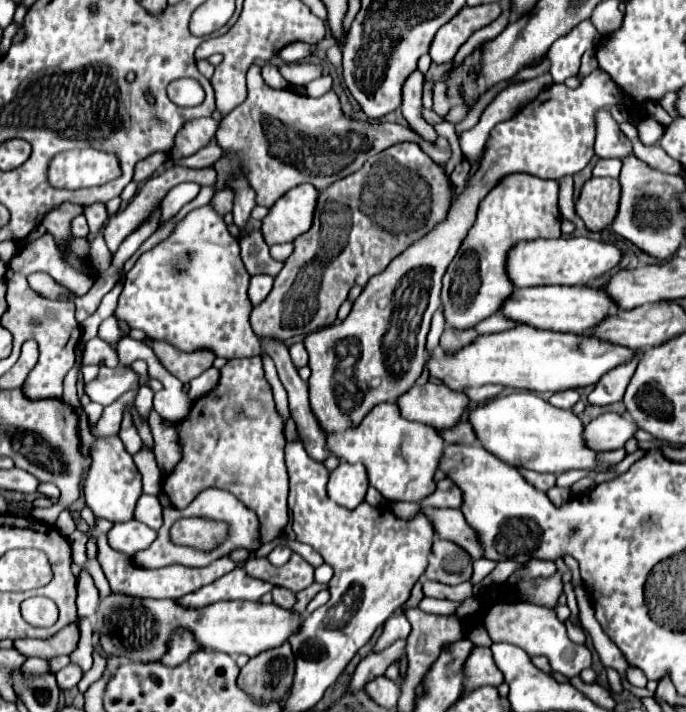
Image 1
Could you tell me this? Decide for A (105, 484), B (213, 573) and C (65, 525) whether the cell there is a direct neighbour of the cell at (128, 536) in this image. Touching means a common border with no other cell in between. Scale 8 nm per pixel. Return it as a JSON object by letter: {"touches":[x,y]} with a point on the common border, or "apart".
{"A":{"touches":[123,522]},"B":{"touches":[114,548]},"C":"apart"}

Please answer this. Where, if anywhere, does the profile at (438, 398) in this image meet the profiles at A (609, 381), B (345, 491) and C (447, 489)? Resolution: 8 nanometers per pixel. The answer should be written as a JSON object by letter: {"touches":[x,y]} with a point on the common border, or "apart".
{"A":"apart","B":"apart","C":"apart"}

